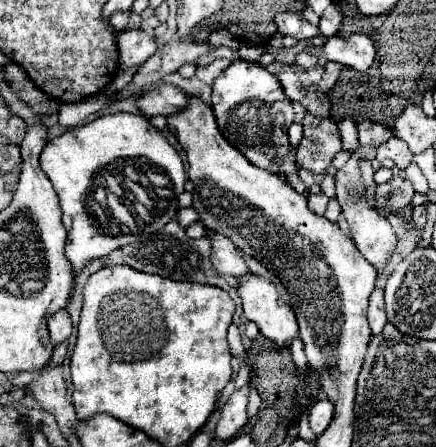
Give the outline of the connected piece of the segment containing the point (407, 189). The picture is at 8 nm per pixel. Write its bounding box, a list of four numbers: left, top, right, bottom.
[373,176,415,214]

